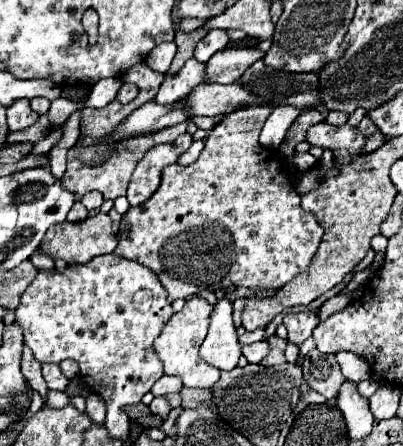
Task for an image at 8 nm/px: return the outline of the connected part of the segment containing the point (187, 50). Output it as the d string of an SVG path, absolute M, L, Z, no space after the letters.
M180 29L176 31L174 41L176 41L176 45L178 45L178 51L176 51L176 55L174 55L174 59L172 59L172 65L170 65L168 73L164 73L166 77L178 73L178 69L192 57L194 47L196 47L196 41L200 41L204 35L206 35L206 29L204 29L202 33L200 33L200 31L192 31L192 33L188 33L188 35L182 33Z

